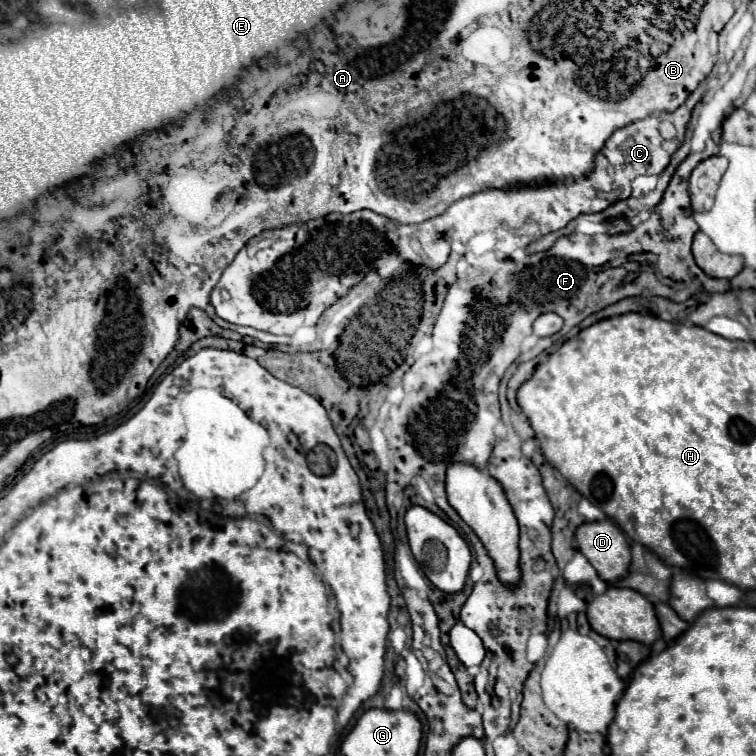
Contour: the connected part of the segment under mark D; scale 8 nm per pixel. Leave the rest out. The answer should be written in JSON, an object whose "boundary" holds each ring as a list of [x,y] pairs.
{"boundary":[[[588,522],[576,530],[576,546],[608,584],[616,582],[630,568],[630,544],[624,532],[612,522]]]}

